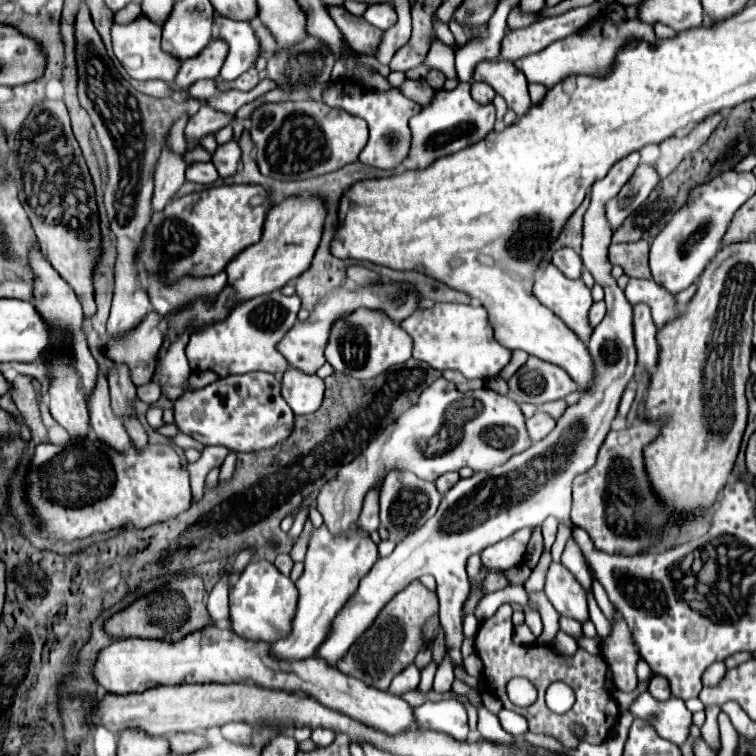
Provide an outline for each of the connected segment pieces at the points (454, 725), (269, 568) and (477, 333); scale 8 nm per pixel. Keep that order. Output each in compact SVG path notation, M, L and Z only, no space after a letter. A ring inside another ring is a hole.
M446 698L440 702L426 702L414 708L414 720L420 728L446 732L458 740L466 740L468 736L466 708L456 698Z
M256 560L246 566L230 590L230 620L232 630L248 640L278 642L292 630L292 618L296 614L298 590L294 582L280 574L268 560Z
M434 304L400 324L414 340L412 356L438 370L458 370L466 378L494 378L510 362L510 350L496 342L486 310L474 304Z

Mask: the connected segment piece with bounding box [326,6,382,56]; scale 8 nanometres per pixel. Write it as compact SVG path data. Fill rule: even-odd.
M326 6L326 10L354 52L364 52L370 56L374 54L374 48L378 46L382 30L368 24L362 16L350 14L344 6Z

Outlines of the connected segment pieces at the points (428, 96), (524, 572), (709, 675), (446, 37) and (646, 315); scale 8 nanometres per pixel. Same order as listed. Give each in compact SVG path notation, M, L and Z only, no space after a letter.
M406 80L406 82L402 82L400 88L402 88L402 92L404 92L408 98L416 100L416 102L422 104L422 106L430 104L432 98L434 98L434 94L436 94L436 90L434 90L432 86L428 86L426 80Z
M520 564L516 568L510 568L510 570L490 570L490 572L496 572L496 574L504 574L508 578L508 584L520 584L524 586L524 582L528 580L530 576L530 568L526 564Z
M714 662L714 664L702 674L702 684L706 684L706 686L716 686L716 684L722 680L724 672L726 672L726 666L724 666L722 662Z
M432 14L432 24L434 24L434 30L436 30L436 36L438 36L440 40L444 40L444 42L452 48L452 46L454 46L454 36L452 36L448 24L444 24L444 22L436 22L436 14Z
M634 304L634 344L638 352L638 366L652 372L658 360L658 342L656 342L656 326L650 316L650 308L646 304Z

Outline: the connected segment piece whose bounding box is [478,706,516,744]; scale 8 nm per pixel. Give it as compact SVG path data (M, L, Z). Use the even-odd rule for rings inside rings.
M484 706L478 710L478 730L482 734L482 738L490 740L490 742L498 742L498 744L514 744L516 738L506 734L500 728L500 722L494 714L490 714Z

